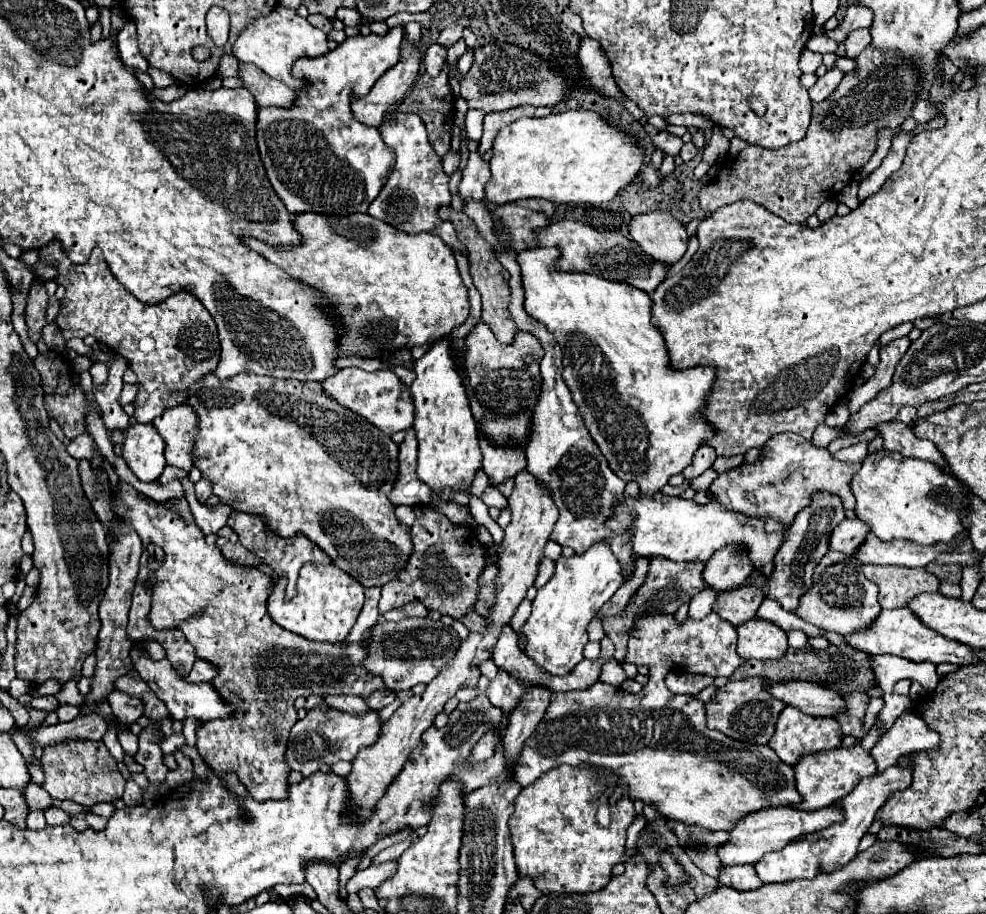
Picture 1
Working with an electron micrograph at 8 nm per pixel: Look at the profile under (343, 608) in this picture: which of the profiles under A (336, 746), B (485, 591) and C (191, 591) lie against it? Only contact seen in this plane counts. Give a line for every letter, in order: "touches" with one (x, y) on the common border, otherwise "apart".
A: apart
B: apart
C: touches (272, 618)

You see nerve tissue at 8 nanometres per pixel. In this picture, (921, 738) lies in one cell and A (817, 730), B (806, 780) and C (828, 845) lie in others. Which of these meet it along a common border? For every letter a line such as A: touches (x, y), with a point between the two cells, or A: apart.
A: apart
B: touches (874, 761)
C: touches (887, 768)

